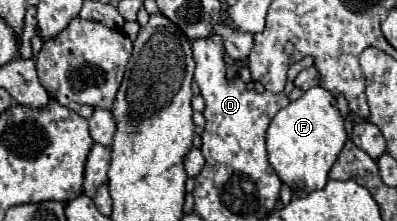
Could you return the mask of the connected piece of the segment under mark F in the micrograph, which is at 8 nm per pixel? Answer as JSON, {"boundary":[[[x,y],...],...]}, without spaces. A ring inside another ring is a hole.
{"boundary":[[[311,87],[273,117],[267,129],[267,155],[271,167],[283,183],[295,191],[301,189],[311,193],[325,187],[329,169],[337,161],[345,141],[345,121],[337,109],[335,97],[323,87]]]}

